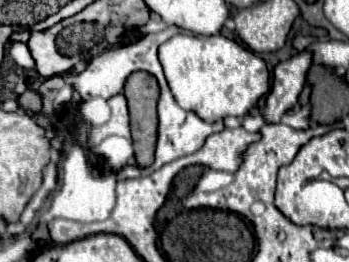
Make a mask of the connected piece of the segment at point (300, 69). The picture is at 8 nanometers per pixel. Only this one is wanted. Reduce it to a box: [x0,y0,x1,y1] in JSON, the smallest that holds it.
[263,51,311,123]

